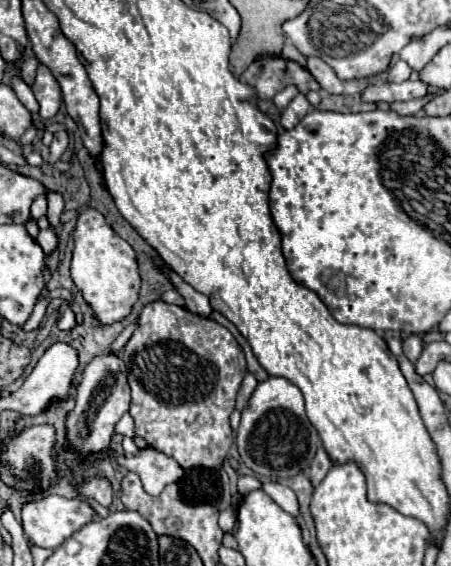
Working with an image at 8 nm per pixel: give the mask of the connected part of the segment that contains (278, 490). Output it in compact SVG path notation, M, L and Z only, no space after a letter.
M267 482L263 483L262 488L285 512L289 512L291 516L299 518L301 512L299 512L299 502L297 502L297 496L295 492L285 486L285 484L279 484L279 482Z

